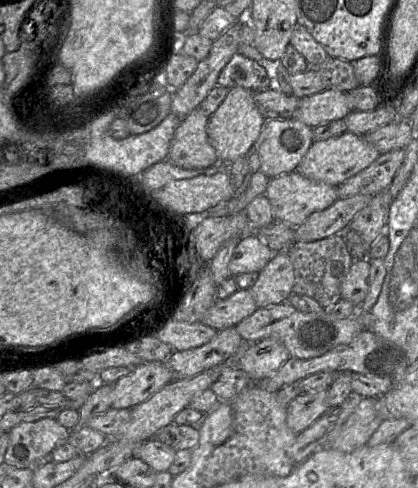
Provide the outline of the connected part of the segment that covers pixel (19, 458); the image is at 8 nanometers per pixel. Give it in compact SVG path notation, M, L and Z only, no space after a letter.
M55 418L22 422L9 431L4 462L17 468L32 468L49 459L52 450L68 440L71 431Z

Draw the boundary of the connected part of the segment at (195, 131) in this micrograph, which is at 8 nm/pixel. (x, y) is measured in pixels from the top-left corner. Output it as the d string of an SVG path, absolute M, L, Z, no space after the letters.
M199 107L181 119L167 160L184 169L203 169L220 163L207 135L209 116Z

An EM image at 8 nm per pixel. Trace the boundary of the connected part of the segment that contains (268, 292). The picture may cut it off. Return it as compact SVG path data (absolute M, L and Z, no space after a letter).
M287 252L275 253L268 264L259 272L259 276L255 284L249 288L258 308L277 305L287 301L293 294L294 285L294 268Z

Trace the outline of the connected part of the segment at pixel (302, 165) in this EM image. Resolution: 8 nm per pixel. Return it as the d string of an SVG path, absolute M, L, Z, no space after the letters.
M345 132L337 137L314 142L302 158L295 172L332 186L339 186L350 177L367 168L380 153L363 136Z

